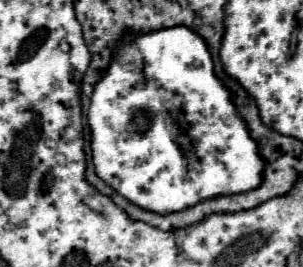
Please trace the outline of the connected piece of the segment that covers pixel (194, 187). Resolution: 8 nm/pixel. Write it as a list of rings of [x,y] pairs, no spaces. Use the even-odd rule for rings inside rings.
[[[170,27],[170,29],[160,29],[160,31],[152,31],[152,33],[142,33],[142,35],[126,35],[128,41],[124,41],[120,45],[120,53],[116,53],[116,57],[112,59],[112,65],[106,69],[104,77],[96,83],[94,95],[92,95],[92,105],[88,111],[88,125],[92,131],[92,161],[96,165],[96,173],[100,179],[104,179],[110,187],[114,187],[120,195],[124,195],[128,201],[132,201],[134,205],[142,207],[142,209],[150,209],[154,213],[172,213],[172,211],[182,211],[186,207],[192,207],[204,199],[210,197],[218,197],[218,195],[230,195],[230,193],[244,193],[250,191],[254,187],[258,187],[262,183],[262,171],[264,171],[264,159],[258,153],[258,145],[256,141],[250,137],[246,123],[242,121],[242,117],[238,115],[234,103],[230,101],[230,91],[224,87],[224,83],[214,75],[214,65],[212,65],[212,57],[208,53],[206,43],[202,41],[202,37],[198,37],[194,31],[190,31],[188,27]],[[144,111],[148,115],[148,123],[144,129],[138,129],[136,125],[136,115]],[[184,127],[188,129],[190,141],[182,141],[182,131]],[[192,149],[198,157],[198,163],[194,167],[194,163],[188,161],[186,151]]]

